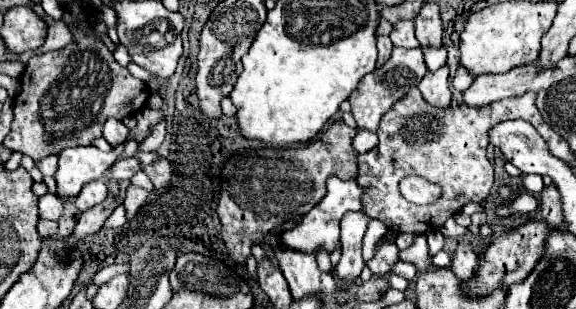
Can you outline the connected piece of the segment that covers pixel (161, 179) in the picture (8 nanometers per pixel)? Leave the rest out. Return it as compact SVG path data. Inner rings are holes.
M158 160L150 166L144 166L144 172L146 176L152 180L154 188L156 190L164 190L172 184L172 178L174 178L174 168L168 160Z

